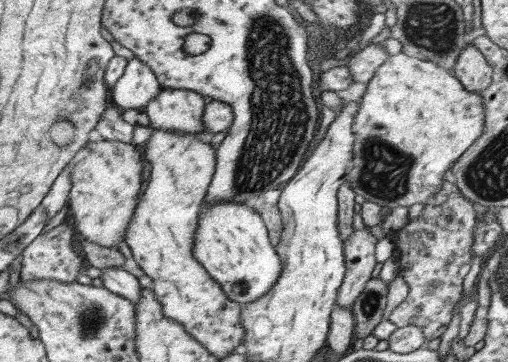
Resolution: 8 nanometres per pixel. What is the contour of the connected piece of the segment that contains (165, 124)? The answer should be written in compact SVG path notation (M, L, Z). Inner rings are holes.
M161 88L143 108L151 126L165 131L179 131L191 135L203 136L209 141L202 116L206 104L203 95L187 89Z

